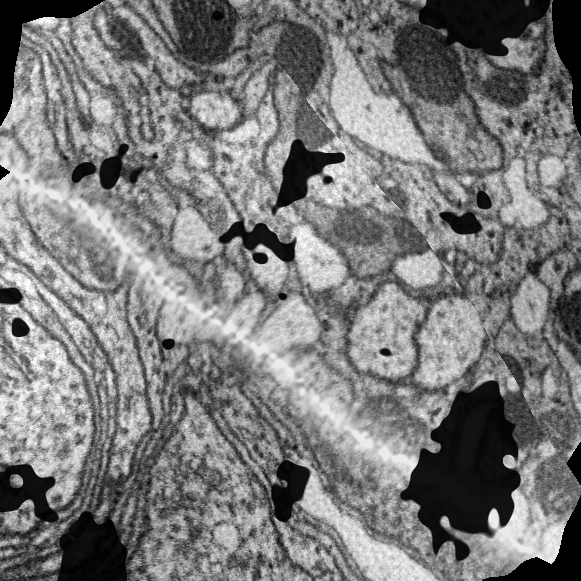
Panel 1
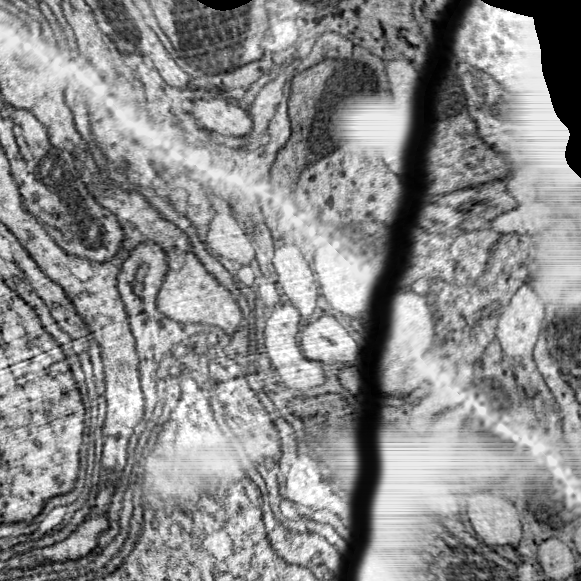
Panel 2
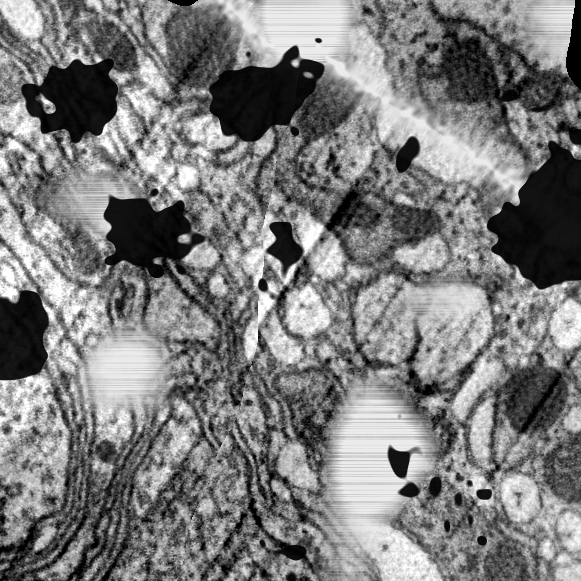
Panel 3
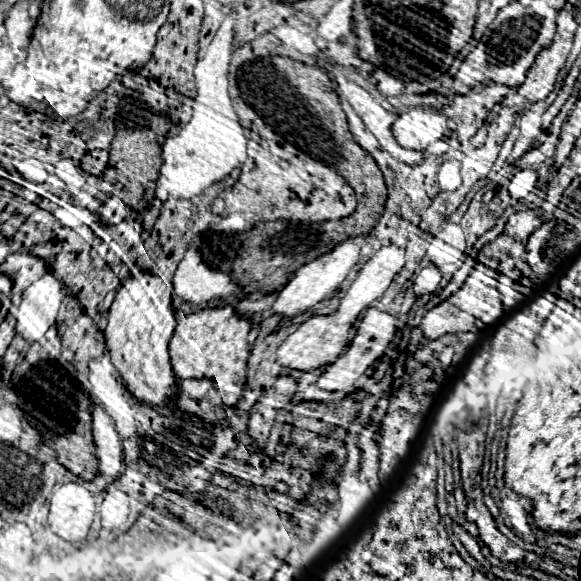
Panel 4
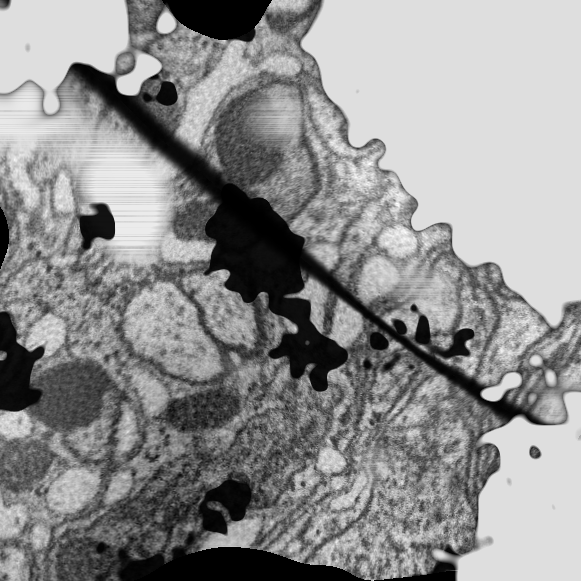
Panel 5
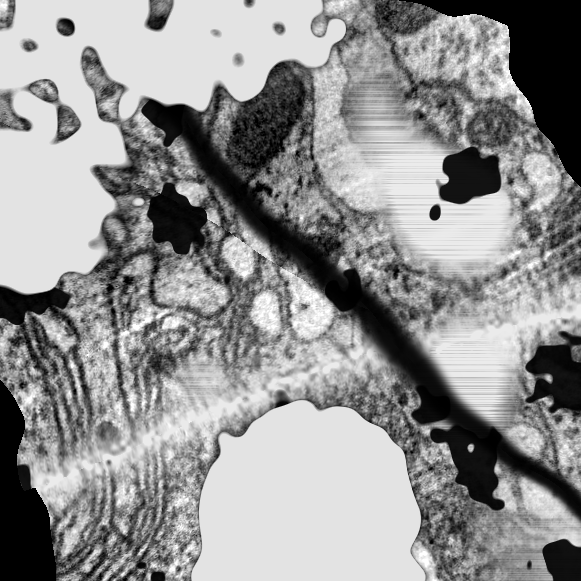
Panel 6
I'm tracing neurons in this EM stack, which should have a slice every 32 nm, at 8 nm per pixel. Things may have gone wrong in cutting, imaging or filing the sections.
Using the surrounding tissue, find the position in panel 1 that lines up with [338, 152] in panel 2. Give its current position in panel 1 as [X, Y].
[325, 144]

